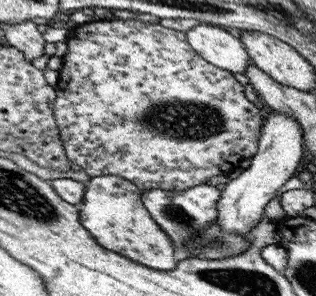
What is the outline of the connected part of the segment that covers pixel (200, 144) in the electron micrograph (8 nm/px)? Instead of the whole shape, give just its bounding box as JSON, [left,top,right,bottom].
[52,18,261,191]

